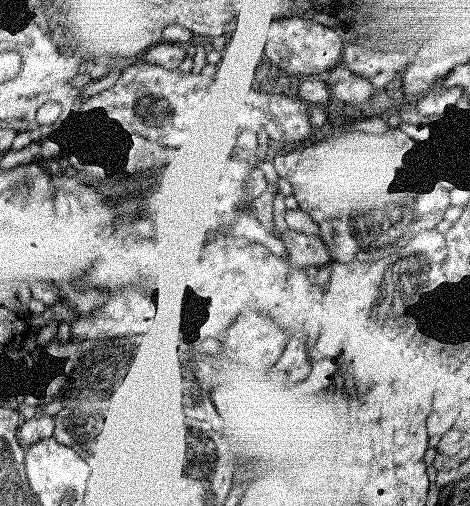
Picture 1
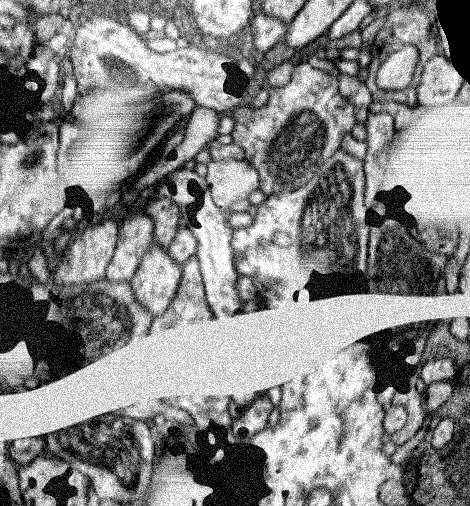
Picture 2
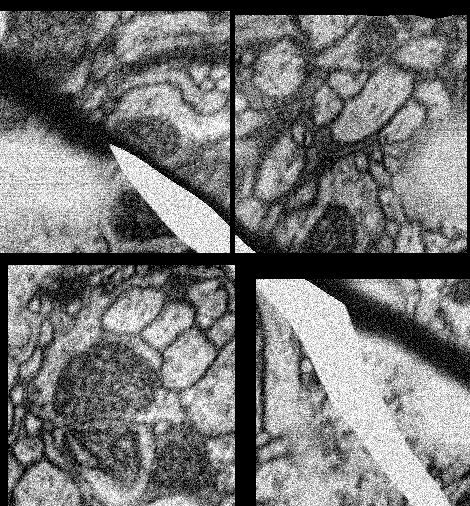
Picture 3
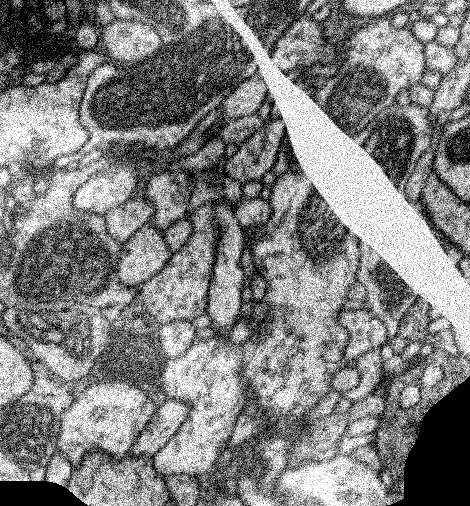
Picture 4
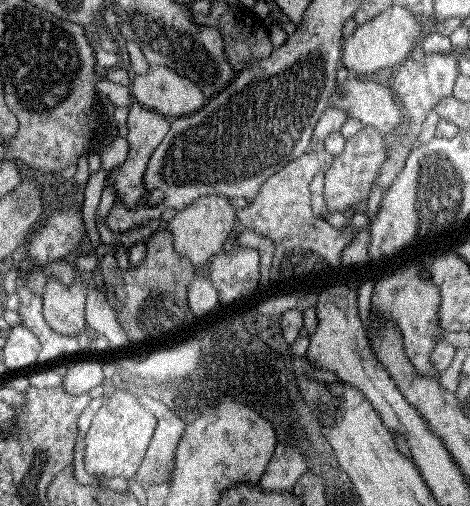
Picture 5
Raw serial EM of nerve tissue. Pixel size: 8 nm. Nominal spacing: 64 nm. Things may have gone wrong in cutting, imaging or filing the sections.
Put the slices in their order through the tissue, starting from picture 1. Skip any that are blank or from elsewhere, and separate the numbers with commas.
1, 2, 3, 4, 5

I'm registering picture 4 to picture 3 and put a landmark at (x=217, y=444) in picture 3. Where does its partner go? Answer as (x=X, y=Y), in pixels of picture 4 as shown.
(x=171, y=335)

